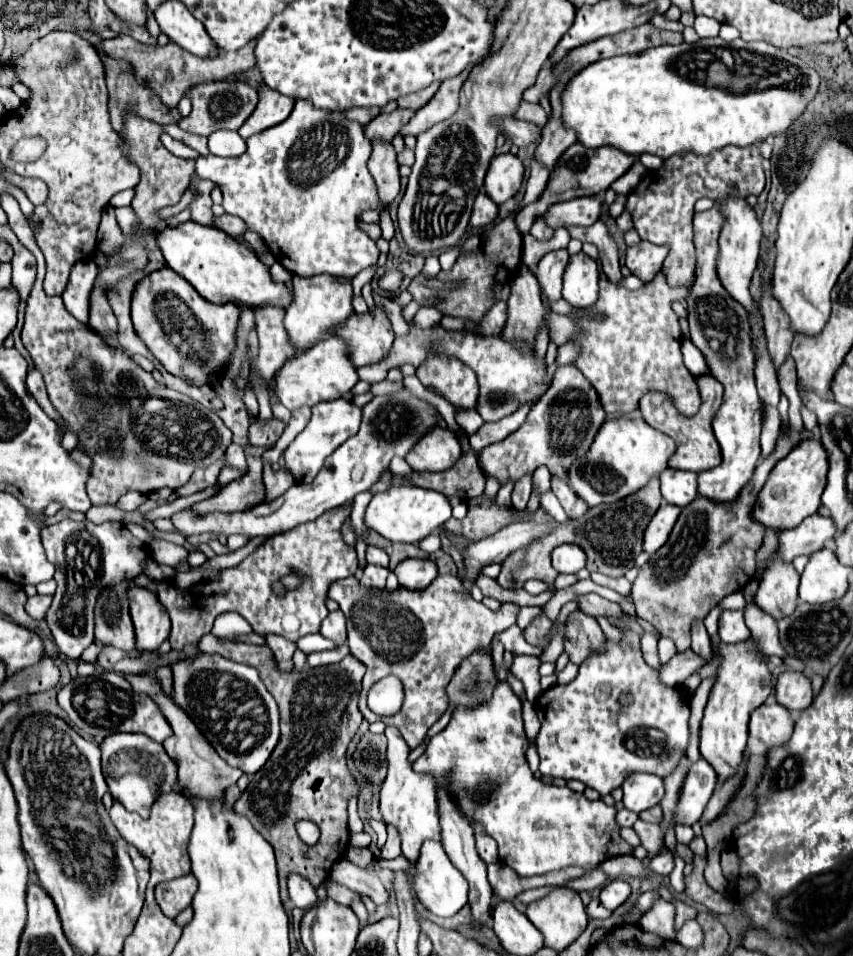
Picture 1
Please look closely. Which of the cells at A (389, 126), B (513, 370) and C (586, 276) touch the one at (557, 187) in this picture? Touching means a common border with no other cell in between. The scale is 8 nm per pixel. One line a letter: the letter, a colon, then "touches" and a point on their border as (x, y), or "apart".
A: apart
B: apart
C: apart

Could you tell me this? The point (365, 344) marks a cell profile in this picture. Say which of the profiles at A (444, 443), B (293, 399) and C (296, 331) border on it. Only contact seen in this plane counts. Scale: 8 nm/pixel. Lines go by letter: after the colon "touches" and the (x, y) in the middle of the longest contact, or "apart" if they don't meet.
A: apart
B: touches (345, 348)
C: touches (340, 322)

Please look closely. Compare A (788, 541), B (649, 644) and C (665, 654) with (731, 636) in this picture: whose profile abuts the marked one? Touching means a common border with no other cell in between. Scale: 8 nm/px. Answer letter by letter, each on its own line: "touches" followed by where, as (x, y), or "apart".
A: apart
B: apart
C: apart

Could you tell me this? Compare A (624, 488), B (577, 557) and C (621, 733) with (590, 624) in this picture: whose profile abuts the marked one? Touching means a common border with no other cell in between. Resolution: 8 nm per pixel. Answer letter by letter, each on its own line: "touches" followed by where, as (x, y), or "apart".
A: apart
B: apart
C: touches (595, 653)

